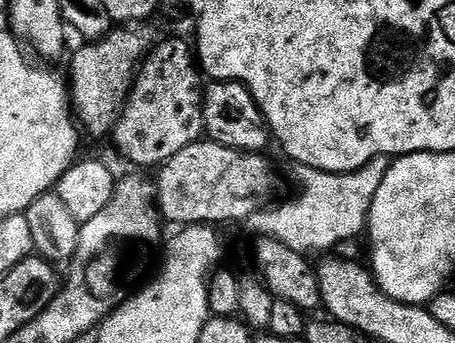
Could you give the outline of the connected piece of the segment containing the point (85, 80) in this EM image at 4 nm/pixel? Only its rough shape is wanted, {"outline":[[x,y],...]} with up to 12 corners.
{"outline":[[148,23],[114,27],[68,57],[82,129],[108,137],[155,44]]}

